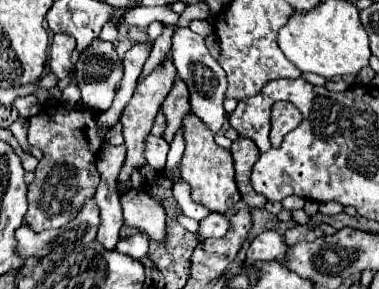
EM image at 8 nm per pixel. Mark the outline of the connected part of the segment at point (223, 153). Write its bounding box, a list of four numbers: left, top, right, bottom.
[181,113,241,215]

